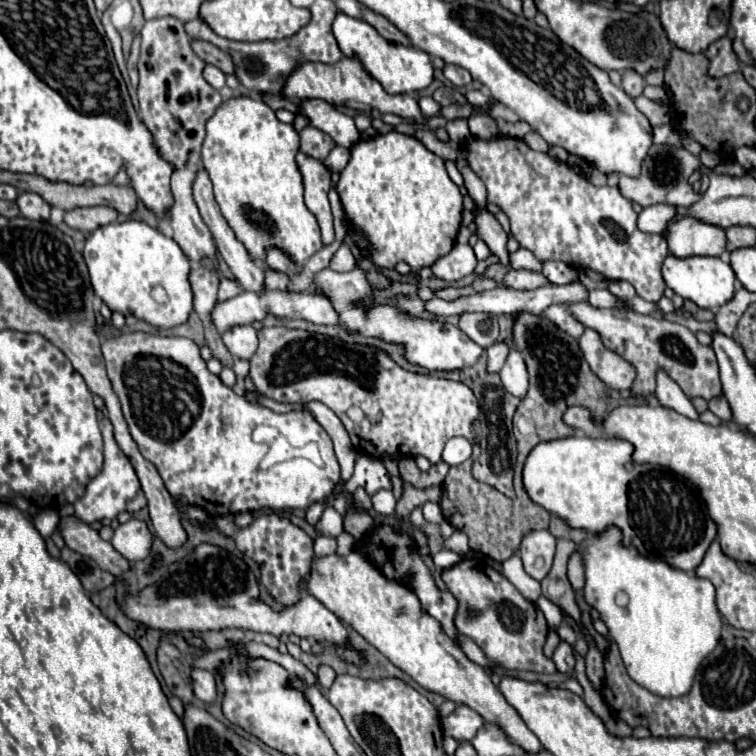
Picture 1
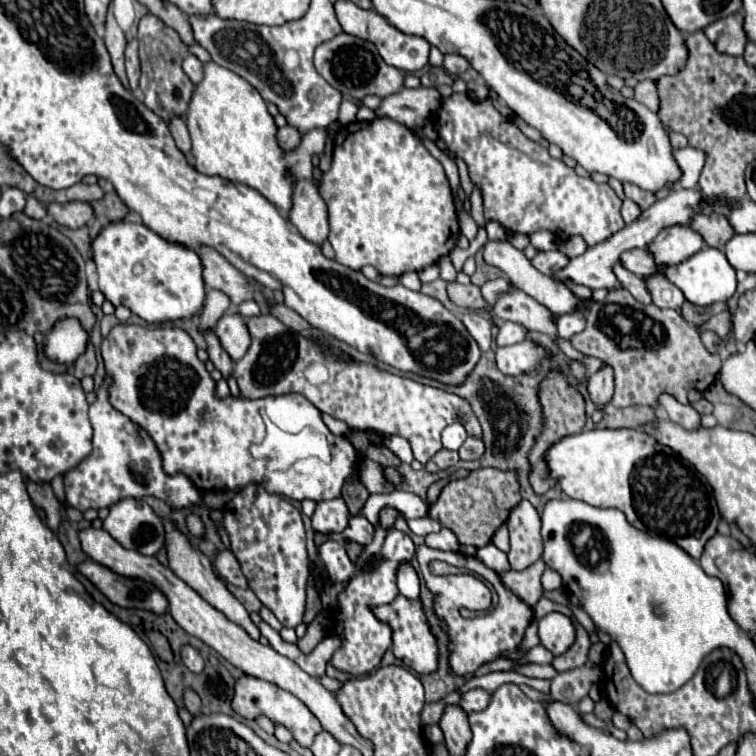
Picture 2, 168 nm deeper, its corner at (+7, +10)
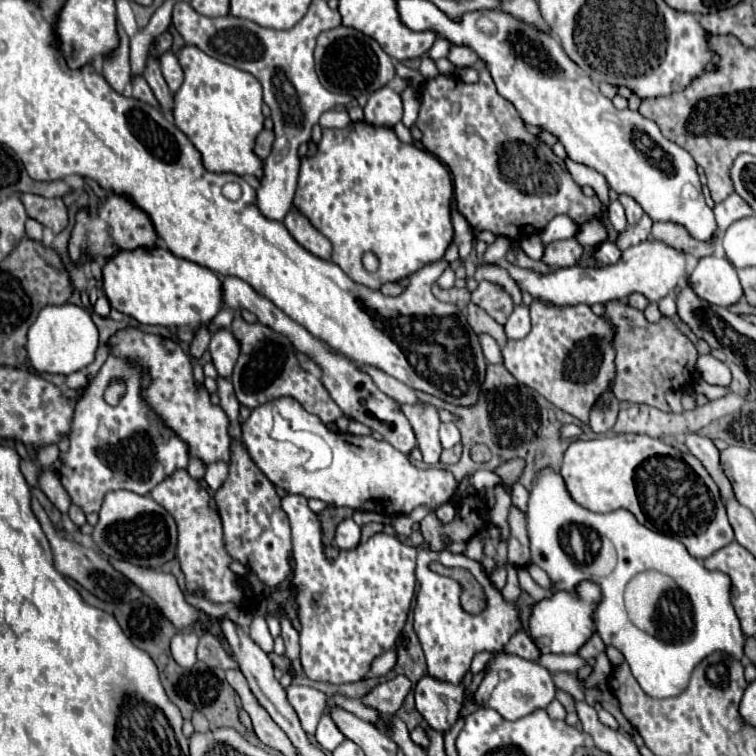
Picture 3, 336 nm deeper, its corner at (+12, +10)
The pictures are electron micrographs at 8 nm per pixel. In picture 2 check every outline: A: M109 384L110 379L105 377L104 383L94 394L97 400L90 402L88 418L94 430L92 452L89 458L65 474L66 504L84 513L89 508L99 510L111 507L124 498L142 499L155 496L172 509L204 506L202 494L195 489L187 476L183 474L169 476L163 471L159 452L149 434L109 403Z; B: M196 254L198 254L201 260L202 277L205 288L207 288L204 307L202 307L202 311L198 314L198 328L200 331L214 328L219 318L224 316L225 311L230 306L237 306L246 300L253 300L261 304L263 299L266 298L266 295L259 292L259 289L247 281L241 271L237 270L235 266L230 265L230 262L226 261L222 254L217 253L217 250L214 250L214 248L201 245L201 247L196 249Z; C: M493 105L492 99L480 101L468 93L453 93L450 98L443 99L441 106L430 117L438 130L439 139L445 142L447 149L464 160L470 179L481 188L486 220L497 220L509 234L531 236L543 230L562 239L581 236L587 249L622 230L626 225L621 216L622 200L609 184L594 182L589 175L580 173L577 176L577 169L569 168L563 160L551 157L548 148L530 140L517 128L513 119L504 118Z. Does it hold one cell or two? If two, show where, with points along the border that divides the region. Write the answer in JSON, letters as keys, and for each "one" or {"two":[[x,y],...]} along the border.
{"A":"one","B":{"two":[[207,289],[220,289],[230,299],[232,304]]},"C":"one"}

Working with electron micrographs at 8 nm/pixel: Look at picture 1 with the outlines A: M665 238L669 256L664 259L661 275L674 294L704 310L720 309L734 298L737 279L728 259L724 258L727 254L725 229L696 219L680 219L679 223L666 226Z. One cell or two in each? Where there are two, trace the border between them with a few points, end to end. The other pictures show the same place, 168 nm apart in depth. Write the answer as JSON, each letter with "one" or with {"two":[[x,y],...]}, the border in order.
{"A":{"two":[[669,255],[681,258],[693,255],[723,257]]}}

